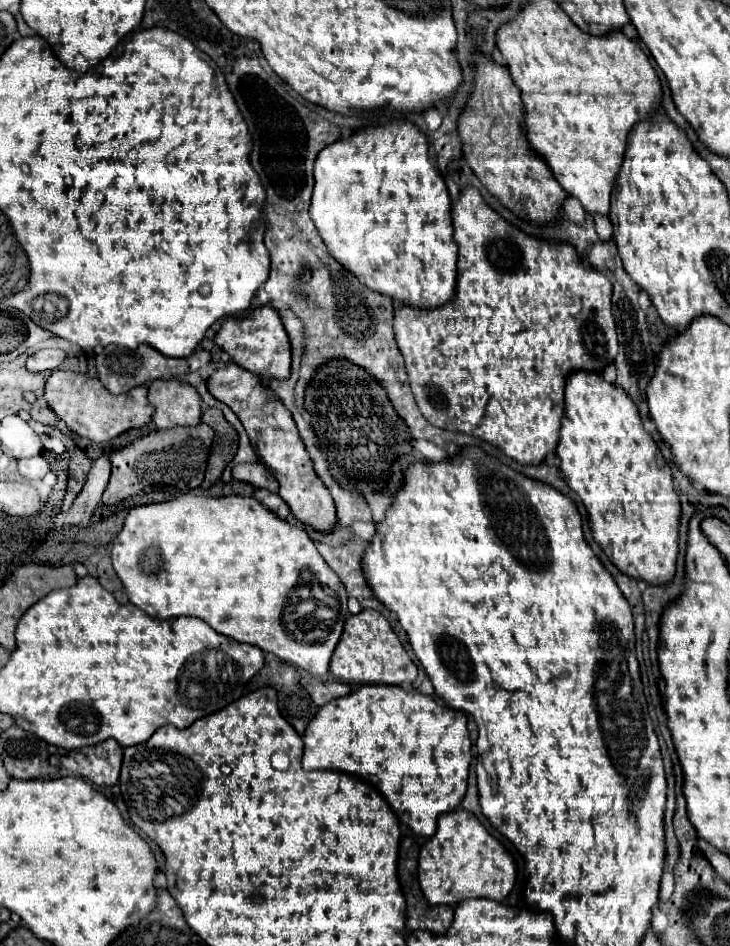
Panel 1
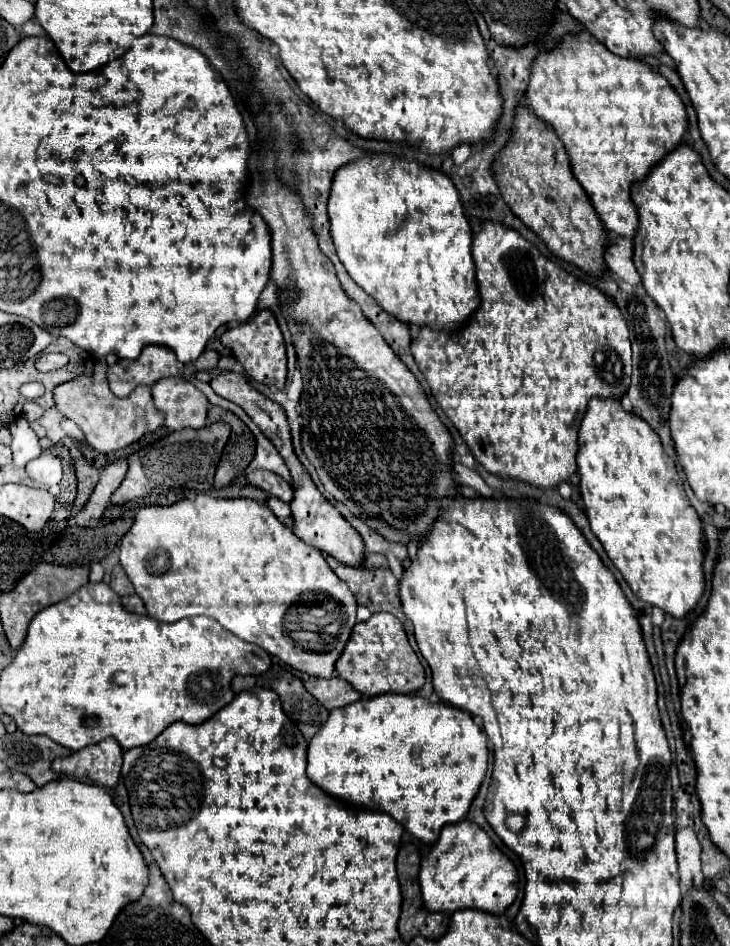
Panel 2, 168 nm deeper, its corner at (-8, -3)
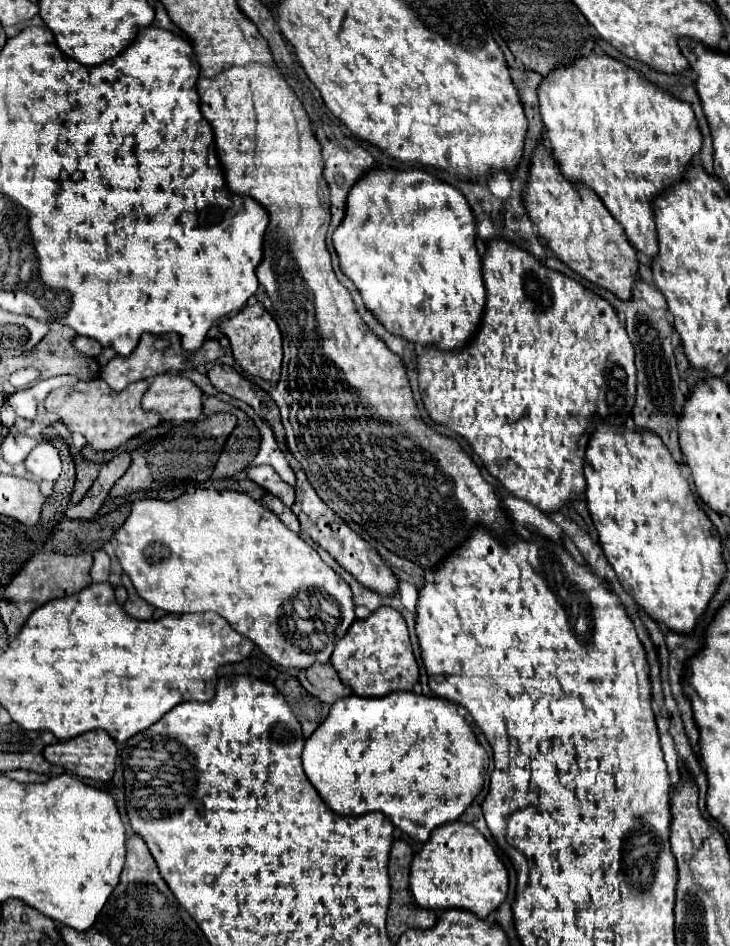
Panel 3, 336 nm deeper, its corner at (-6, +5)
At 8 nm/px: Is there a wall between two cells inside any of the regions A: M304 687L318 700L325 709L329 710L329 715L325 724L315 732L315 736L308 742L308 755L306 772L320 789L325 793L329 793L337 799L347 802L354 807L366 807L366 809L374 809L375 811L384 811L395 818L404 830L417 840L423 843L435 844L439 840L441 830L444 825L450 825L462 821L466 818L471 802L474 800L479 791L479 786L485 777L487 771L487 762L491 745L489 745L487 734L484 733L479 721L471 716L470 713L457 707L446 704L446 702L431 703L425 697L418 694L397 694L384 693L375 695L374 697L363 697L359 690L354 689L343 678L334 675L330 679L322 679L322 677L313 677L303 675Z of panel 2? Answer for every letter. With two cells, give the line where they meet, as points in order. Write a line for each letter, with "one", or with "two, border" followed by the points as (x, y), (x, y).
A: two, border (363, 698), (333, 708), (330, 712)

